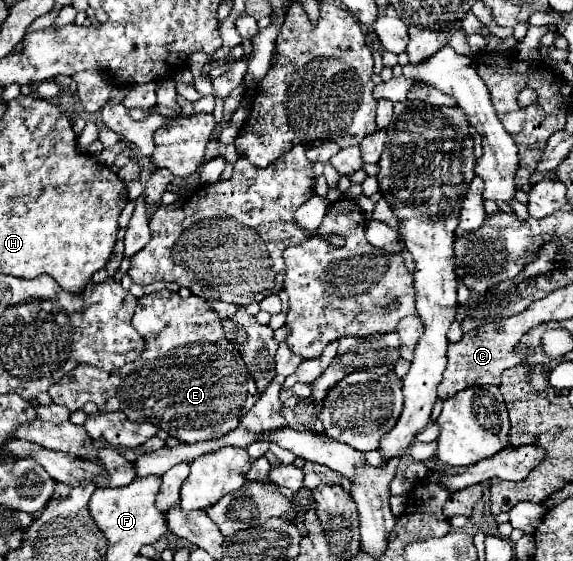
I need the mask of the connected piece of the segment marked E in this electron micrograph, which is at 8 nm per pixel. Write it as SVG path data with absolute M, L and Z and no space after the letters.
M159 290L153 294L145 294L139 298L139 306L131 320L134 328L147 340L147 350L127 366L103 372L95 366L75 366L69 374L65 374L55 386L51 386L49 396L59 406L75 406L81 410L85 402L95 402L101 412L123 410L129 420L149 422L159 430L165 430L169 436L175 436L181 442L195 444L203 440L217 440L235 430L247 410L253 408L259 398L259 390L255 380L247 372L247 366L241 354L223 338L221 318L207 304L207 300L199 296L181 298L177 292Z

